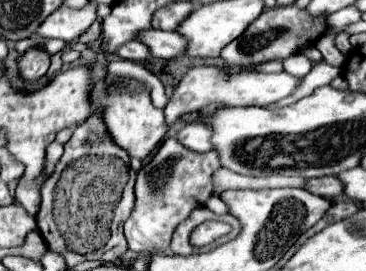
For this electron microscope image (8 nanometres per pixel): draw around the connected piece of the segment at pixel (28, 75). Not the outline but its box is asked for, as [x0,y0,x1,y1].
[18,46,50,80]

